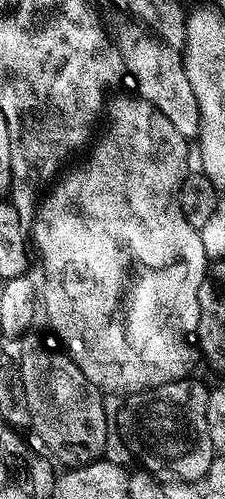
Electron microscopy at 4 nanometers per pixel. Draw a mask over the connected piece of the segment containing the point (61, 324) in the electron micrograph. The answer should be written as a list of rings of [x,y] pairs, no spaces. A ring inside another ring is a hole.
[[[138,95],[115,97],[112,101],[110,98],[105,105],[105,121],[106,117],[107,130],[101,135],[98,134],[91,158],[80,169],[75,169],[72,173],[64,172],[47,190],[52,189],[47,194],[45,192],[42,194],[34,214],[31,226],[35,226],[32,227],[31,233],[35,236],[35,245],[39,248],[40,259],[43,260],[41,309],[42,312],[43,309],[47,312],[47,321],[51,324],[52,331],[59,336],[58,344],[62,346],[71,361],[77,363],[77,367],[81,367],[85,379],[89,379],[89,383],[96,389],[107,395],[110,393],[134,395],[142,393],[144,389],[155,389],[159,385],[182,382],[186,378],[183,376],[190,371],[195,357],[197,361],[195,346],[199,332],[197,291],[201,291],[201,283],[207,274],[209,260],[200,230],[189,227],[189,223],[185,223],[185,215],[181,215],[179,188],[189,166],[186,165],[187,157],[179,146],[182,144],[177,140],[171,126],[156,113],[151,104]]]

